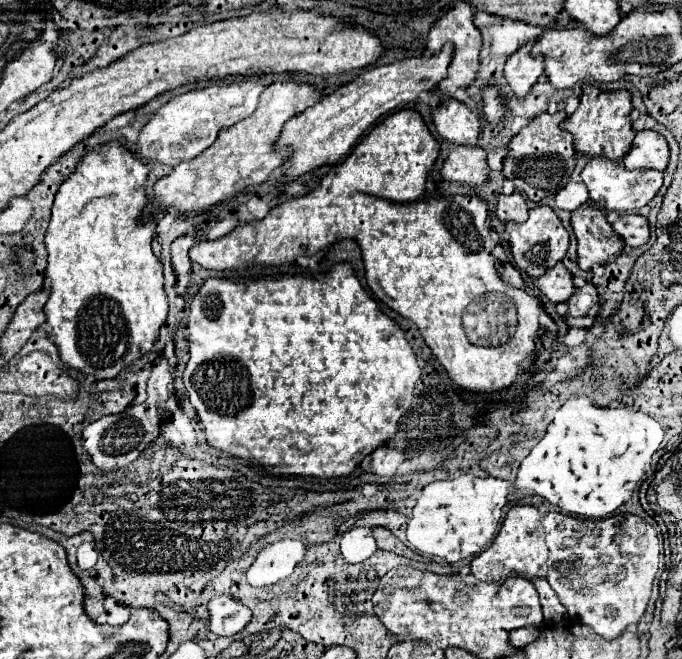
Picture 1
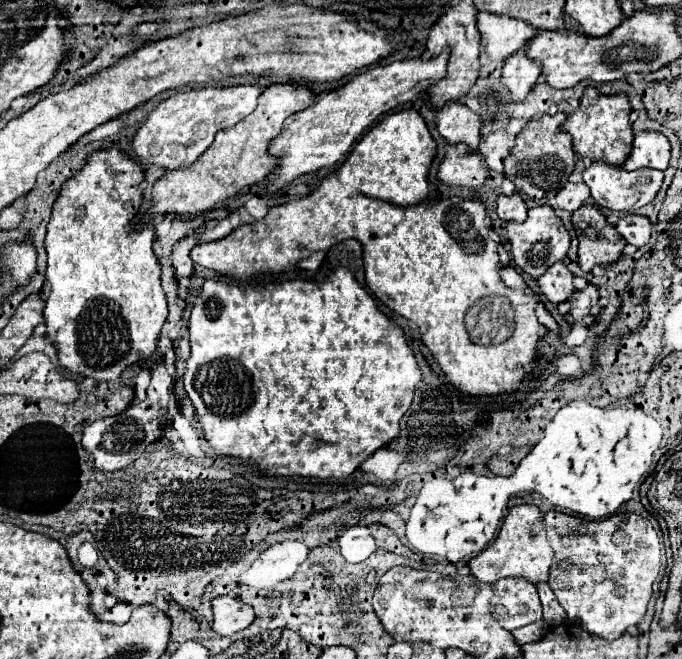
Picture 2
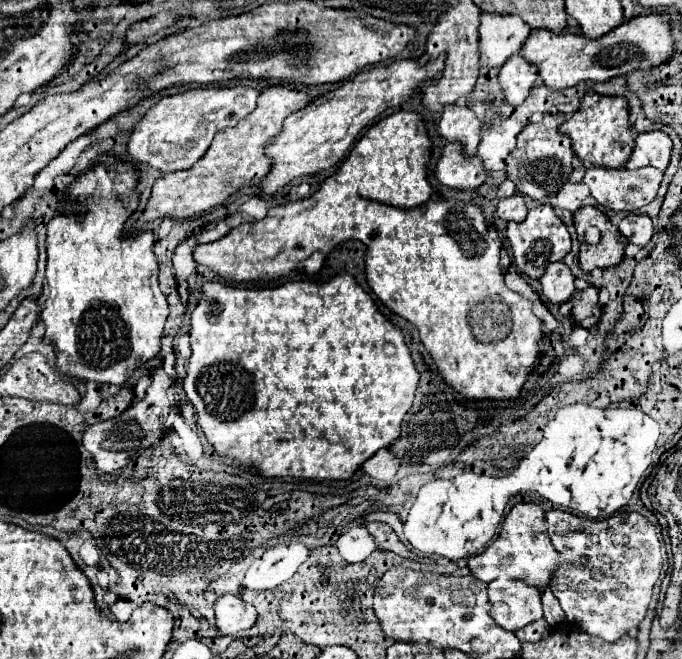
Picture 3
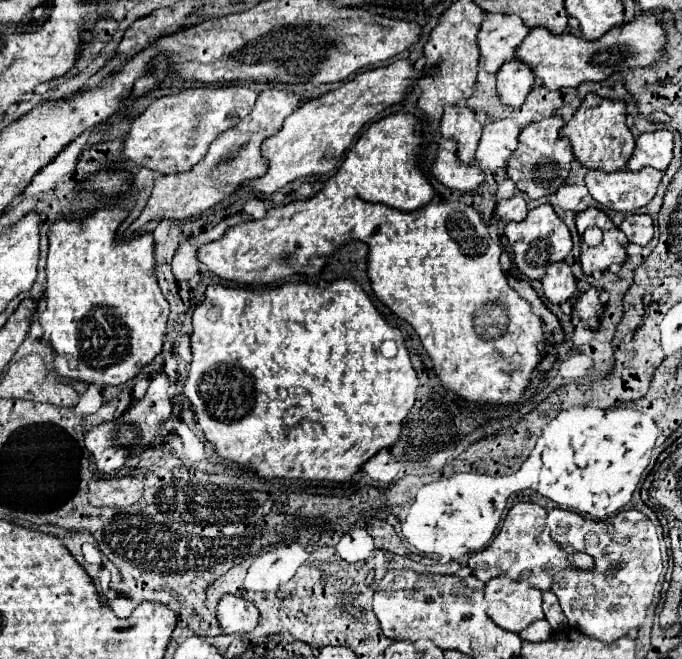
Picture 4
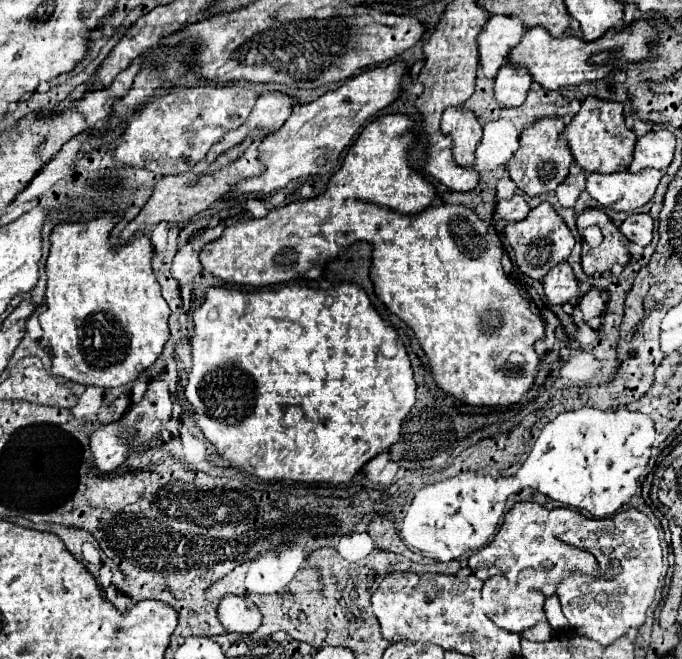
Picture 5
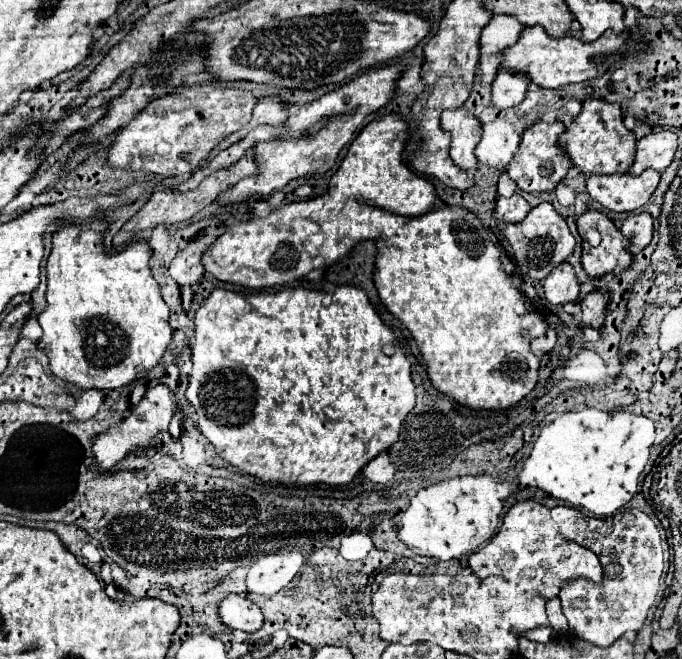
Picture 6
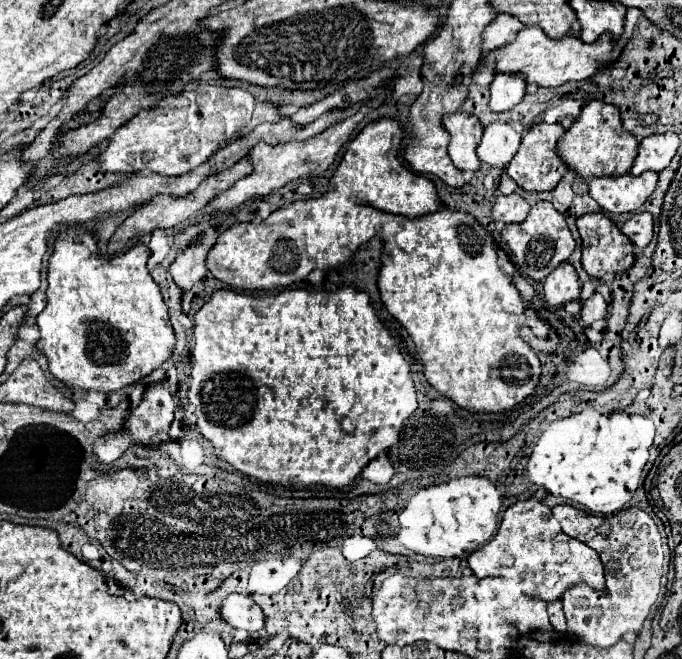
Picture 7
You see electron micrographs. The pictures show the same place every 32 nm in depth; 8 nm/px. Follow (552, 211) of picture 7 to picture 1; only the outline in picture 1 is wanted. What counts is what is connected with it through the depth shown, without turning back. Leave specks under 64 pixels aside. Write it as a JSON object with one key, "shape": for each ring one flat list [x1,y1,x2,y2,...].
{"shape":[[550,206,532,208,530,216,524,224,508,222,506,232,510,236,510,250,512,250,512,258,514,258,516,266,522,272,530,274,532,278,542,276,548,268,552,268,552,264,560,262,566,256,568,246,570,246,570,236]]}

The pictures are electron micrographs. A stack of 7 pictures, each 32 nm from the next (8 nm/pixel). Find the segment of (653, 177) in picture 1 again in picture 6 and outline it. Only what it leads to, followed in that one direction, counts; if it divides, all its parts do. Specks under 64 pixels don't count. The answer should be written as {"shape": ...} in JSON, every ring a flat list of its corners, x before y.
{"shape":[[644,170,640,176,630,172,612,176,590,176,588,194,610,212,634,212,648,202,656,190,660,172]]}

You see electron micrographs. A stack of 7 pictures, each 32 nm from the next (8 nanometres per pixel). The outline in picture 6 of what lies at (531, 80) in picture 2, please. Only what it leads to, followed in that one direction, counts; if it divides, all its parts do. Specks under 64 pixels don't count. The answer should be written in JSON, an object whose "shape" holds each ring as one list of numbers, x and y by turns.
{"shape":[[498,70,496,80,492,82,492,108,494,110,508,110,518,106,528,88,528,78,522,72,508,72]]}

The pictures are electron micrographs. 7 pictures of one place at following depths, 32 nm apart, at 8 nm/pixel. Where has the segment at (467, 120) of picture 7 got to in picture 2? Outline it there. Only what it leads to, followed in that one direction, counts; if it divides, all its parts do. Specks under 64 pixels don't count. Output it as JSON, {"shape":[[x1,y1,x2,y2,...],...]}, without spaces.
{"shape":[[446,104,436,114,436,128,440,136,444,136,452,144,462,142,470,150,476,150,480,144,482,120,466,104]]}

